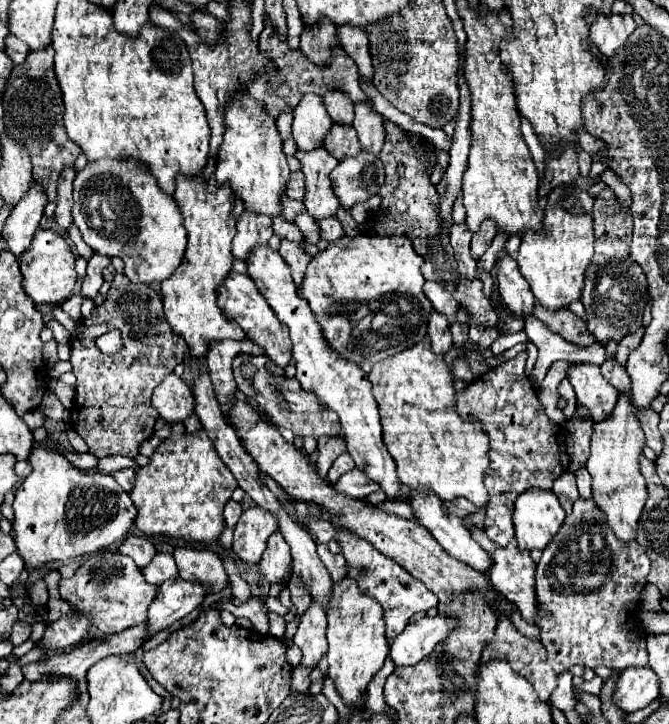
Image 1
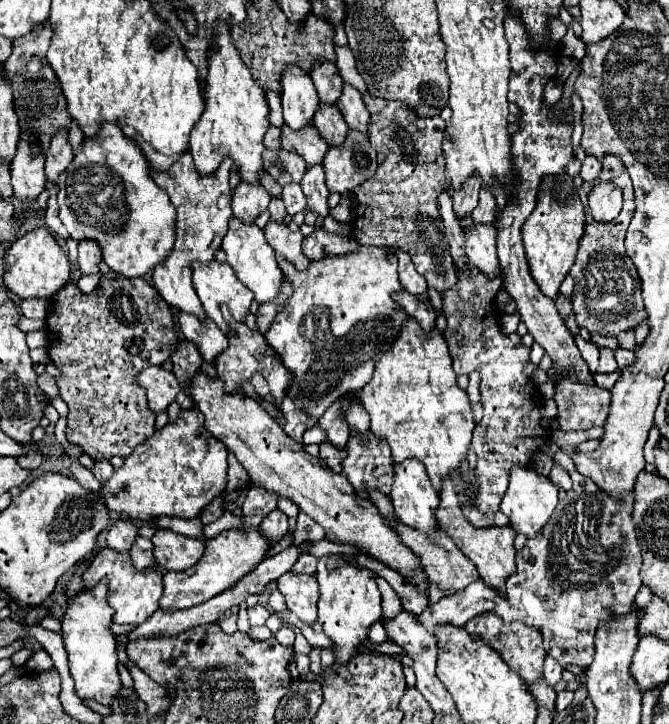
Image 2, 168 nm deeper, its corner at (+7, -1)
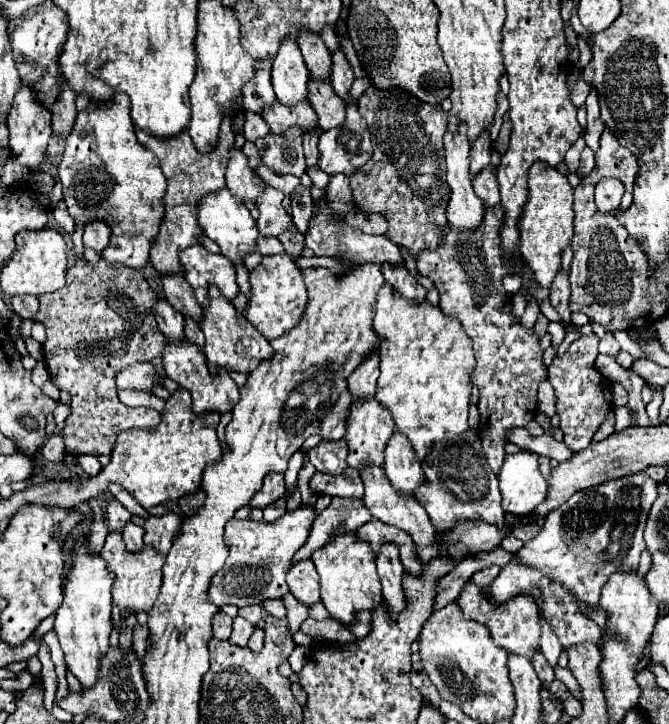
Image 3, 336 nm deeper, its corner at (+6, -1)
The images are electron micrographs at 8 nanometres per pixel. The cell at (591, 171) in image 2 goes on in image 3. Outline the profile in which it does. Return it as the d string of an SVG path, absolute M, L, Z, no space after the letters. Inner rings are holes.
M591 90L591 94L587 96L585 106L587 106L587 132L585 132L583 138L585 138L585 144L587 144L593 152L597 152L599 140L601 140L601 134L603 134L605 126L603 126L603 122L601 122L601 118L599 118L597 94L593 94L593 90Z

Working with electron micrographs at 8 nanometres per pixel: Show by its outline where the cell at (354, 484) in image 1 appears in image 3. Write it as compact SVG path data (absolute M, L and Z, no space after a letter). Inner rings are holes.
M369 398L369 402L357 402L347 418L347 432L343 438L349 448L347 464L355 470L363 470L365 466L381 468L393 430L395 426L389 412L381 410L375 398Z

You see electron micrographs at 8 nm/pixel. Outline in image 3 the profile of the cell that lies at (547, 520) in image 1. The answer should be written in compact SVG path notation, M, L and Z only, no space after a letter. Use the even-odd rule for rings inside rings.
M507 454L499 474L499 490L505 512L531 516L547 500L547 482L539 472L537 454Z

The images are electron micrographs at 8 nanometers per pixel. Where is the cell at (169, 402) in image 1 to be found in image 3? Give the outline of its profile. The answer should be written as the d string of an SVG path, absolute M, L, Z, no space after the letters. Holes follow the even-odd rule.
M137 362L117 374L117 388L153 394L155 384L163 386L163 380L165 380L165 376L157 374L157 370L151 362Z

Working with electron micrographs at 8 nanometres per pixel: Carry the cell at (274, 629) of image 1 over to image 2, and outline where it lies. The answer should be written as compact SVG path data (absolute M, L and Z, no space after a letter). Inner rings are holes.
M260 604L254 608L248 608L248 620L252 626L262 626L268 620L268 616L270 616L270 612Z

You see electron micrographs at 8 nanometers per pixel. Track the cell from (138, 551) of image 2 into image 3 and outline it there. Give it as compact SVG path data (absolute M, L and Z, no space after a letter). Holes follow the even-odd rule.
M129 522L129 526L123 530L123 540L127 544L127 550L129 552L141 552L143 550L143 528L141 526L135 526Z

